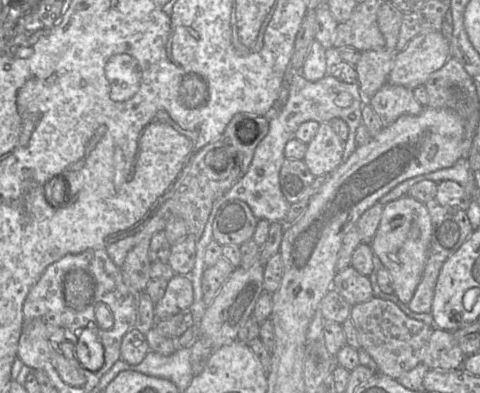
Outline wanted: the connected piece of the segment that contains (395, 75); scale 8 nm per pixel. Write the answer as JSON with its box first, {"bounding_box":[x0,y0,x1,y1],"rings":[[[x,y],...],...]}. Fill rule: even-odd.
{"bounding_box":[388,32,451,89],"rings":[[[428,32],[411,39],[404,49],[393,53],[393,66],[388,76],[388,82],[407,89],[414,89],[424,84],[429,76],[443,67],[451,58],[449,44],[439,32]]]}

